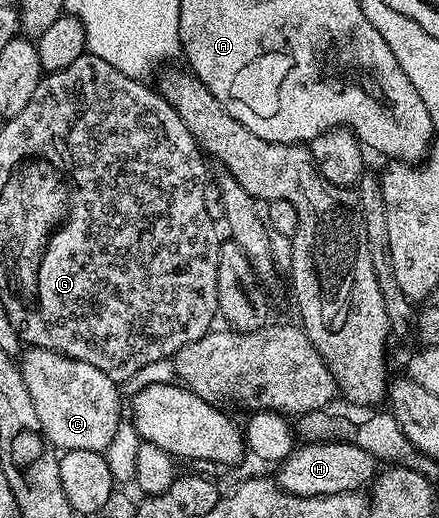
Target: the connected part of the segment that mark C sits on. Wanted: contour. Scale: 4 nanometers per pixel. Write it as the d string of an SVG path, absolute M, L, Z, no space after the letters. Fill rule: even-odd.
M26 348L17 364L33 400L39 428L50 446L59 447L58 450L64 452L106 452L114 432L123 421L120 388L116 382L89 363L47 348Z

